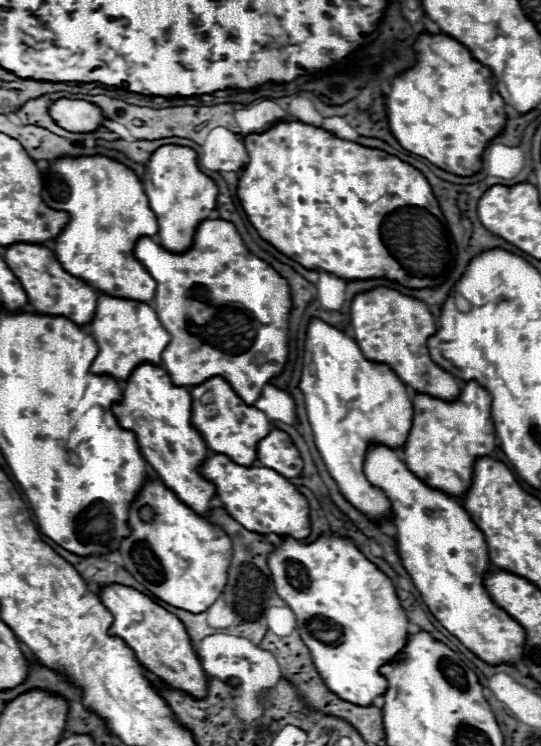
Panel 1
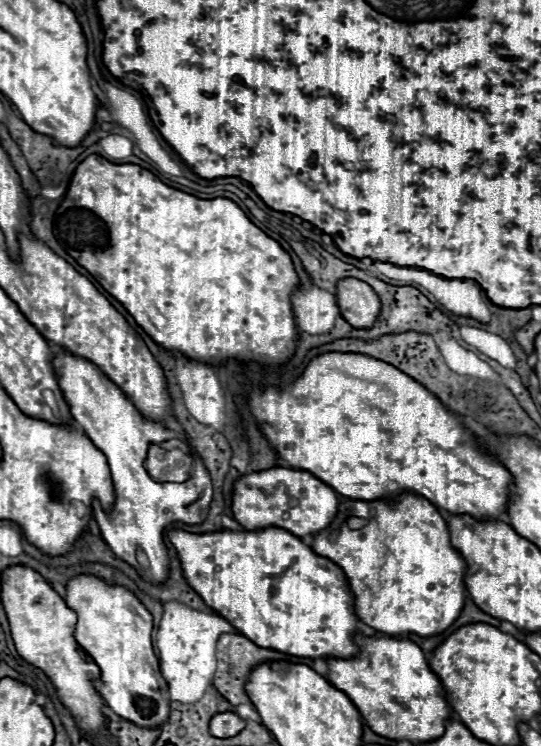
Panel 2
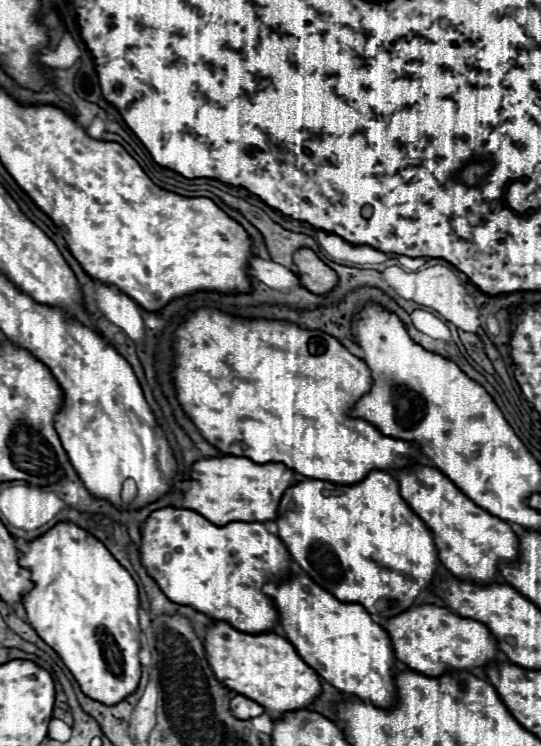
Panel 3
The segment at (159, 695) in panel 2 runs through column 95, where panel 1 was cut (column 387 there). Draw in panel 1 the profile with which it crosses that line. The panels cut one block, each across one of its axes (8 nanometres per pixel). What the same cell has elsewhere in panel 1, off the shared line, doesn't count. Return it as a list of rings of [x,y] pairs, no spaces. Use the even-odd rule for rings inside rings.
[[[326,534],[318,536],[310,544],[300,544],[298,540],[284,536],[268,554],[268,570],[272,572],[272,582],[276,584],[278,596],[294,612],[296,630],[306,648],[312,652],[316,670],[328,688],[342,700],[358,706],[368,706],[376,696],[384,694],[388,682],[378,668],[396,658],[396,654],[404,648],[408,634],[408,618],[390,578],[378,566],[366,560],[350,538]]]

